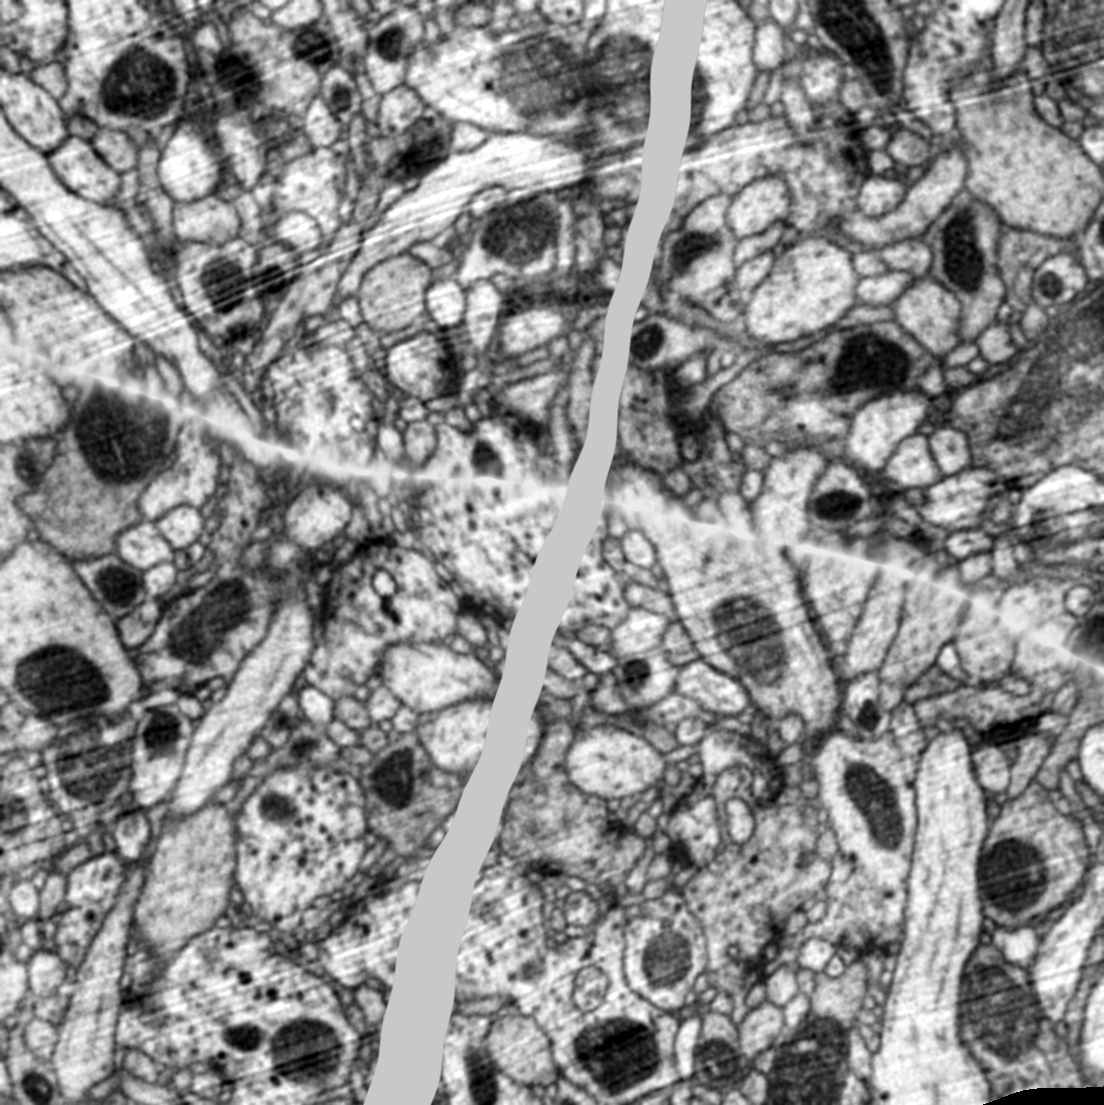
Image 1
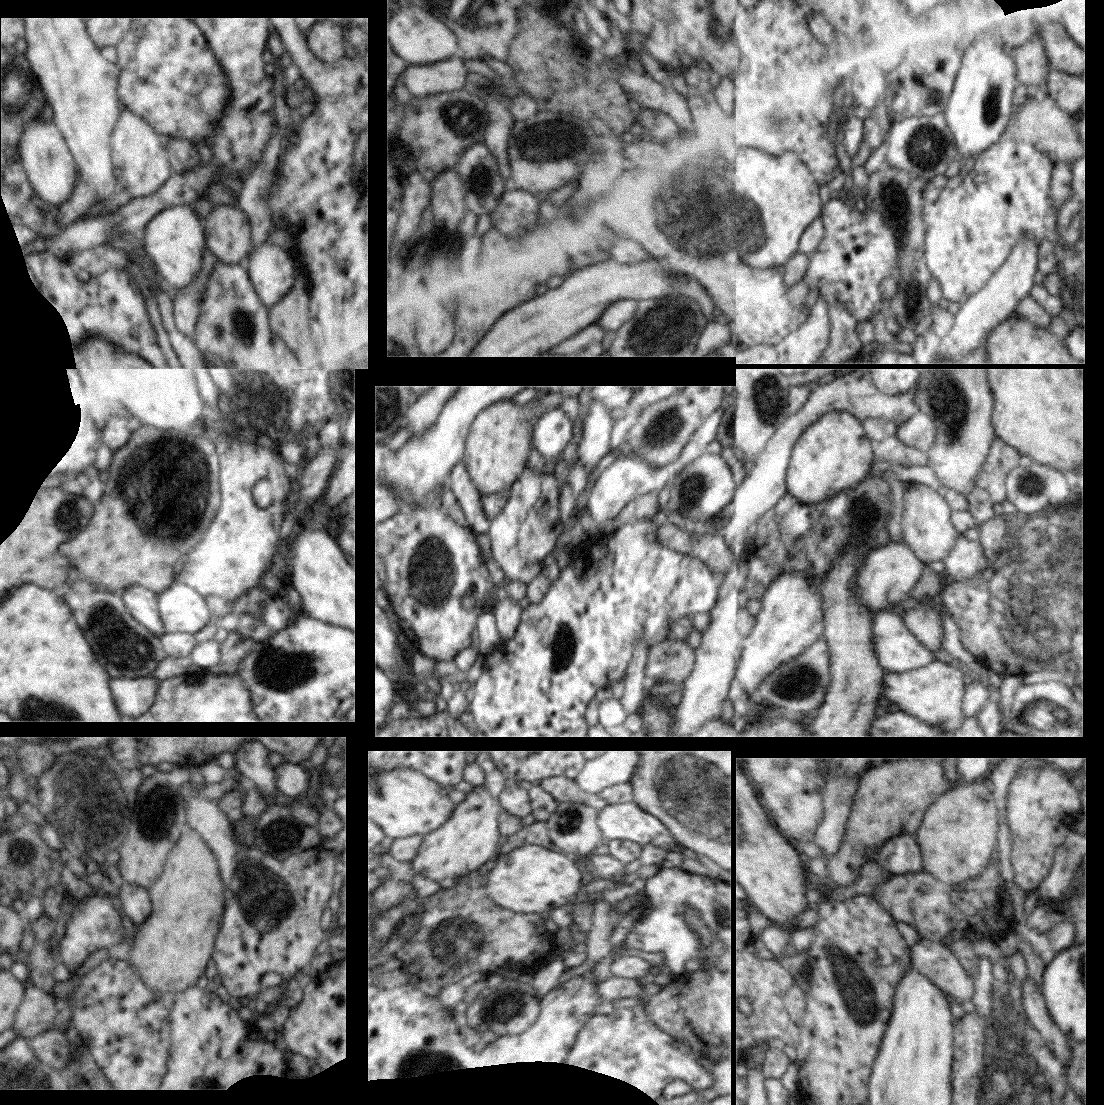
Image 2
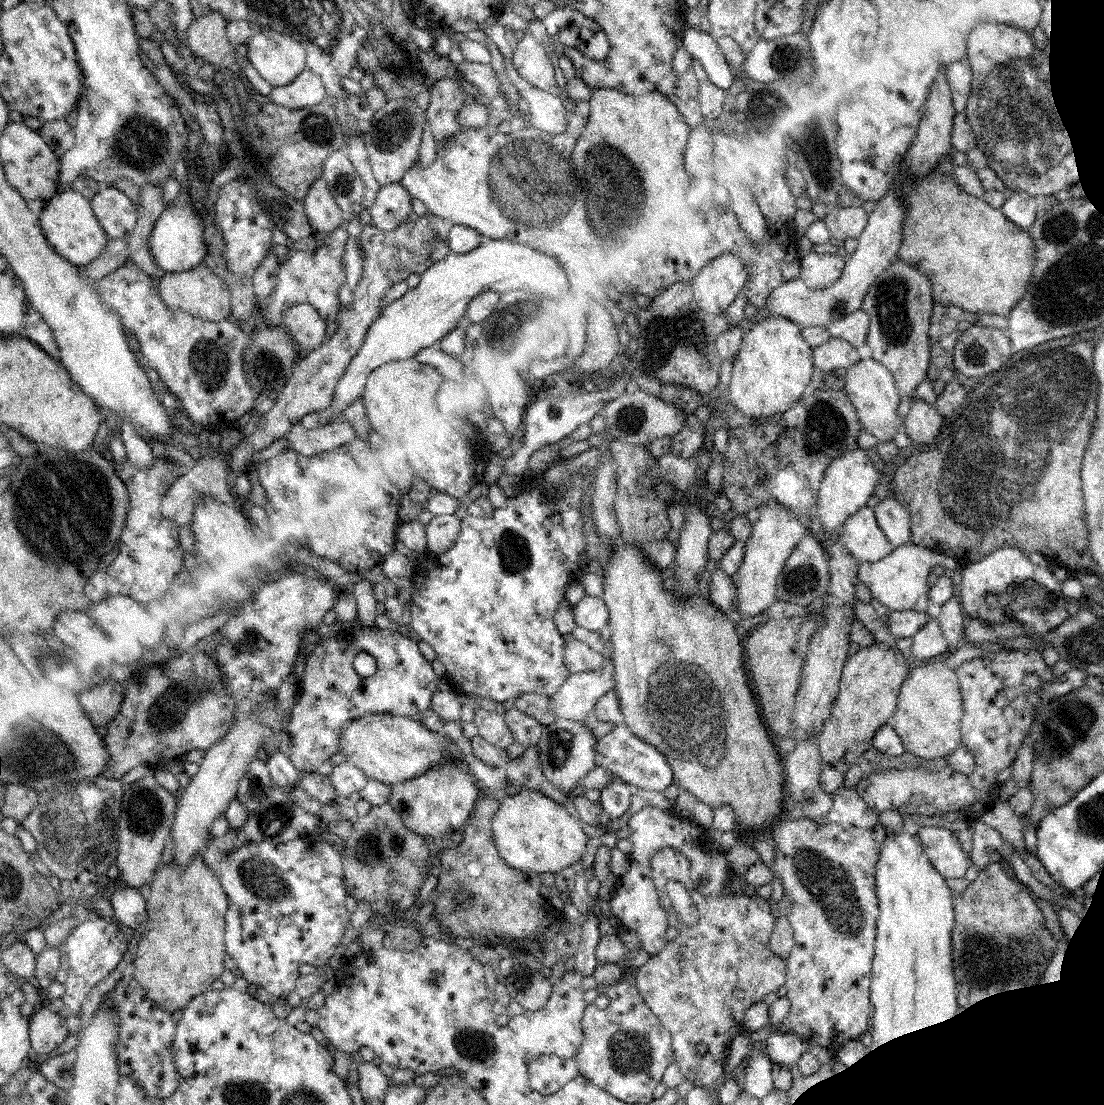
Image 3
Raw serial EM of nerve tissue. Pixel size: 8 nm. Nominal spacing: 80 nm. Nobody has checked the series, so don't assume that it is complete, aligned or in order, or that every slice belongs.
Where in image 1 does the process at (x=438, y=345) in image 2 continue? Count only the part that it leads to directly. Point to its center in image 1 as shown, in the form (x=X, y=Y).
(x=299, y=231)

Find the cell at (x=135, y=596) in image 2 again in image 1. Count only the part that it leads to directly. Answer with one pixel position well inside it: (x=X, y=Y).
(x=143, y=546)

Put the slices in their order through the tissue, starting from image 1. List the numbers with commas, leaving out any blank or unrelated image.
1, 3, 2

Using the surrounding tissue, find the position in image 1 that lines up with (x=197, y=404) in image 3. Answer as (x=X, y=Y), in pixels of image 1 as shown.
(x=214, y=317)

